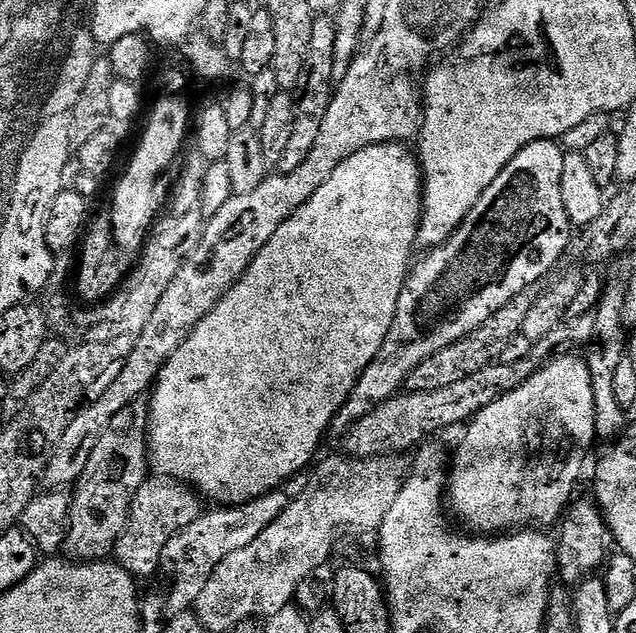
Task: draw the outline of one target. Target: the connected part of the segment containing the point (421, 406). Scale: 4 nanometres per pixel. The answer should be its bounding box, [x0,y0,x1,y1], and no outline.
[341,314,595,460]

